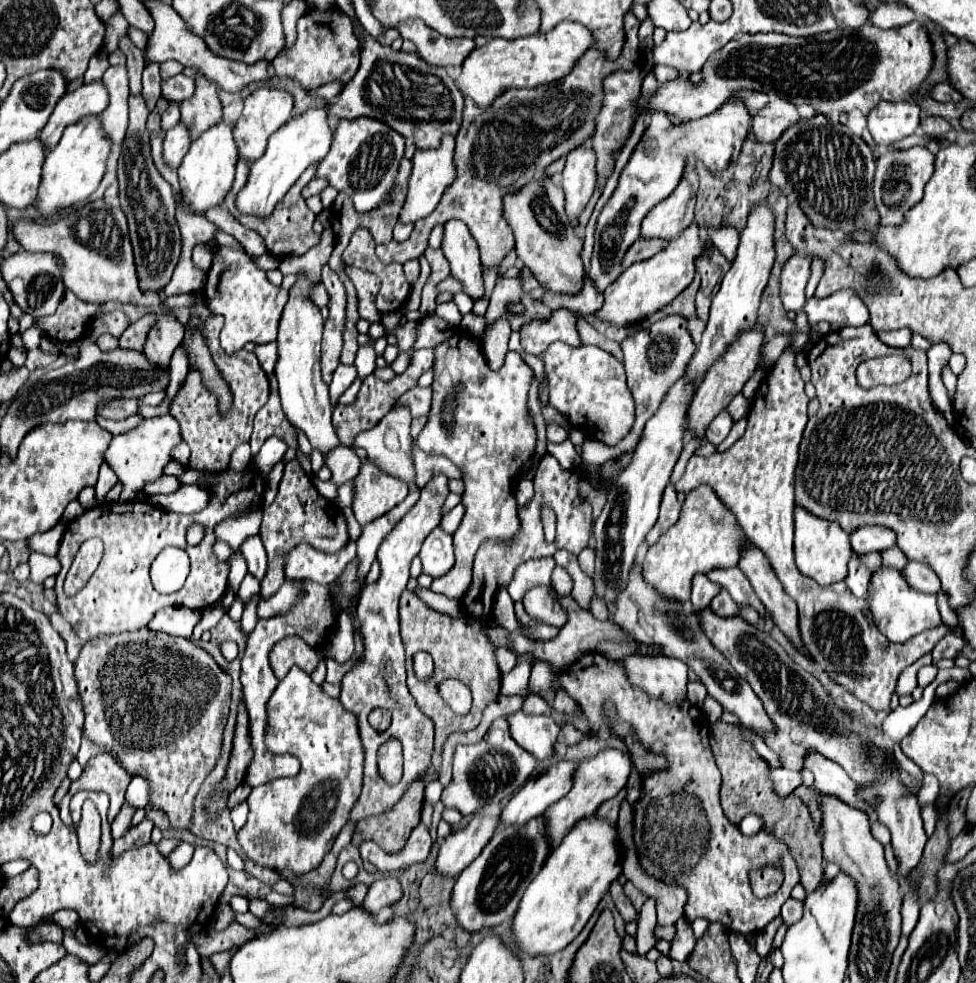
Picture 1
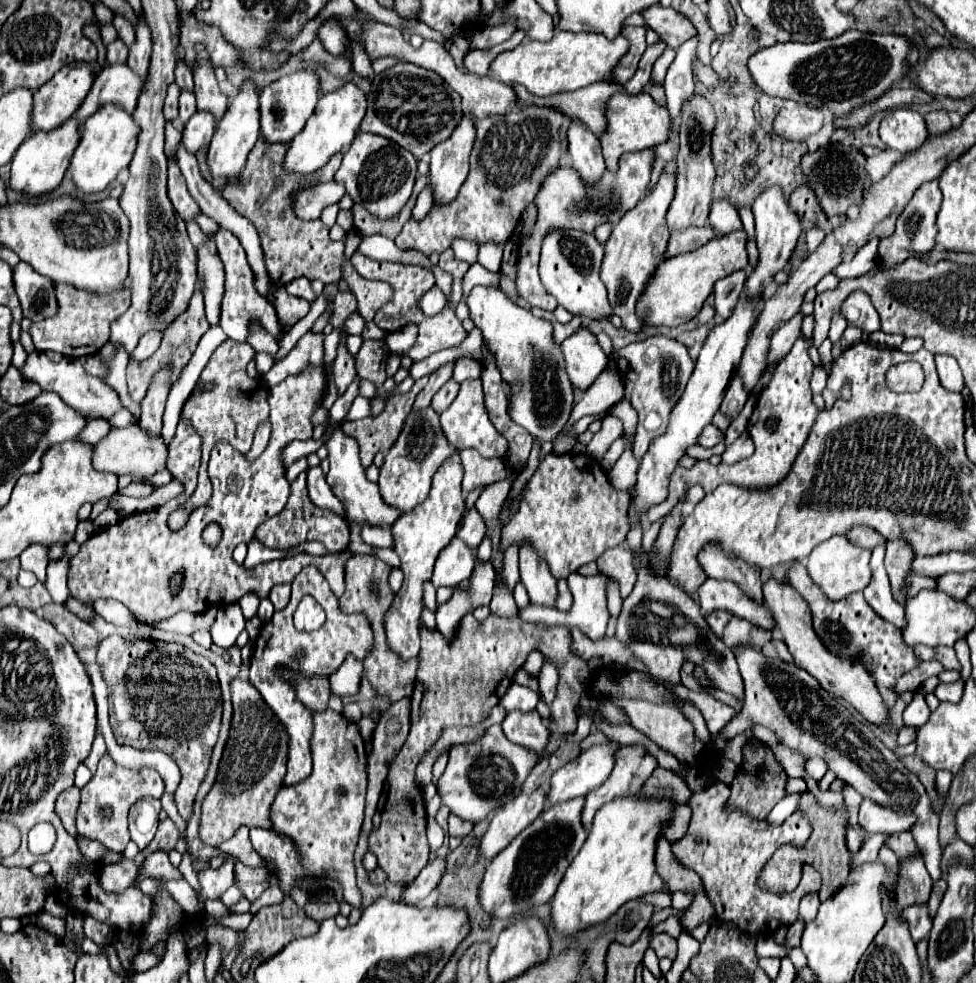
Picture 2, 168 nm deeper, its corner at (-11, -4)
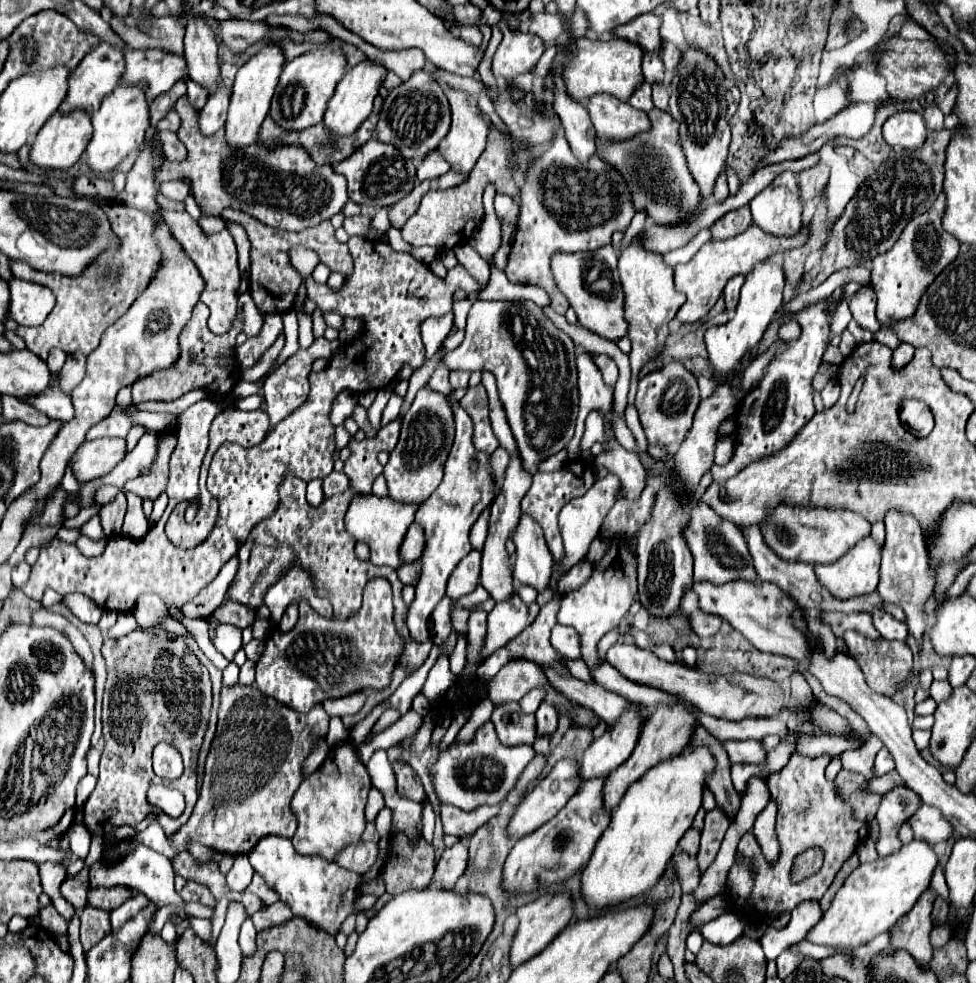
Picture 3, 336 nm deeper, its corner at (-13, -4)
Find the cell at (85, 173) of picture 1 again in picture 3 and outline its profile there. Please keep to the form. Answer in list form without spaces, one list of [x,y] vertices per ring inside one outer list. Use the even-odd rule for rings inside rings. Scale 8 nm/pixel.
[[[119,85],[113,93],[109,93],[101,107],[91,115],[93,117],[93,139],[87,145],[87,163],[95,173],[113,171],[123,157],[131,151],[139,151],[141,143],[145,143],[145,131],[149,129],[149,101],[145,99],[145,85]]]

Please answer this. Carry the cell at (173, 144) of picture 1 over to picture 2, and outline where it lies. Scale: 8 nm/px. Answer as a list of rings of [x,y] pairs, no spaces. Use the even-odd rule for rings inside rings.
[[[195,113],[189,123],[183,129],[181,145],[191,153],[197,155],[197,151],[205,149],[209,145],[209,139],[215,131],[215,119],[209,113]]]

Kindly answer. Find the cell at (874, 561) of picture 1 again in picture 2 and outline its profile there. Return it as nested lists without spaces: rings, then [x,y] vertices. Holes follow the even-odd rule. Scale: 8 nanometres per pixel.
[[[910,572],[908,581],[905,581],[905,585],[909,585],[909,587],[905,587],[907,593],[909,593],[908,597],[913,597],[921,587],[933,589],[933,587],[935,587],[935,579],[931,579],[931,577],[921,577],[921,575],[917,575],[917,573]]]

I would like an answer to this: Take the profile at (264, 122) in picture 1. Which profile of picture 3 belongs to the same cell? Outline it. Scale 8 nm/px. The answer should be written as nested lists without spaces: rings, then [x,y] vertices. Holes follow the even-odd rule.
[[[311,49],[295,57],[283,67],[283,75],[279,87],[275,89],[269,115],[275,119],[275,123],[293,131],[301,131],[321,123],[327,111],[327,103],[335,93],[337,81],[341,81],[345,75],[345,65],[347,57],[341,49]]]

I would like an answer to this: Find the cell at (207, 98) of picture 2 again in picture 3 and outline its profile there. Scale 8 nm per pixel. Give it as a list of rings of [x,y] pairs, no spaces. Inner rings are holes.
[[[197,15],[195,21],[187,23],[183,53],[189,67],[189,77],[195,83],[207,87],[209,93],[215,93],[215,89],[219,87],[219,39],[215,37],[215,31],[207,25],[203,15]]]

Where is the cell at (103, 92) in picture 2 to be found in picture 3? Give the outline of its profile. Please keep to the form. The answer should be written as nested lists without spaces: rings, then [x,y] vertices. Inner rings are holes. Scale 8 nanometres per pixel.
[[[129,49],[125,53],[127,67],[121,85],[147,83],[147,97],[153,101],[157,95],[167,93],[177,81],[187,79],[187,63],[181,55],[163,49]]]

